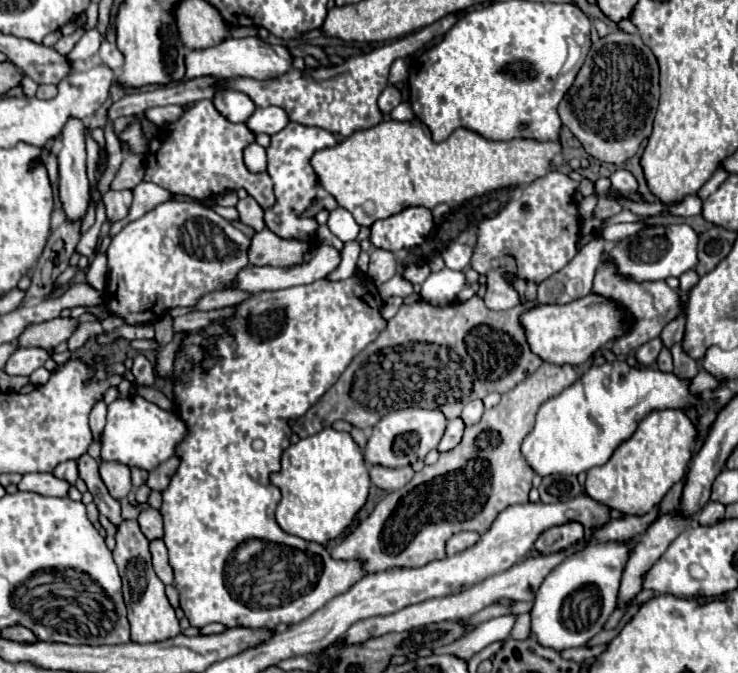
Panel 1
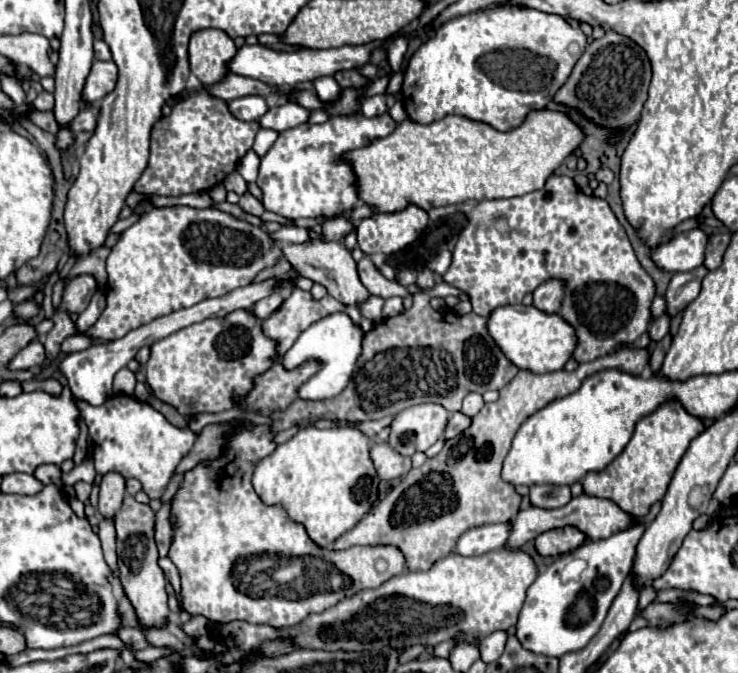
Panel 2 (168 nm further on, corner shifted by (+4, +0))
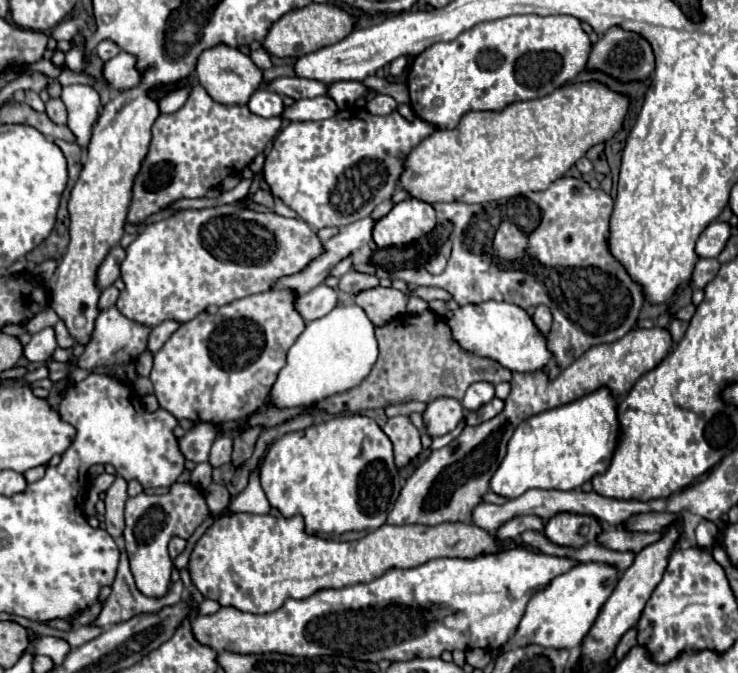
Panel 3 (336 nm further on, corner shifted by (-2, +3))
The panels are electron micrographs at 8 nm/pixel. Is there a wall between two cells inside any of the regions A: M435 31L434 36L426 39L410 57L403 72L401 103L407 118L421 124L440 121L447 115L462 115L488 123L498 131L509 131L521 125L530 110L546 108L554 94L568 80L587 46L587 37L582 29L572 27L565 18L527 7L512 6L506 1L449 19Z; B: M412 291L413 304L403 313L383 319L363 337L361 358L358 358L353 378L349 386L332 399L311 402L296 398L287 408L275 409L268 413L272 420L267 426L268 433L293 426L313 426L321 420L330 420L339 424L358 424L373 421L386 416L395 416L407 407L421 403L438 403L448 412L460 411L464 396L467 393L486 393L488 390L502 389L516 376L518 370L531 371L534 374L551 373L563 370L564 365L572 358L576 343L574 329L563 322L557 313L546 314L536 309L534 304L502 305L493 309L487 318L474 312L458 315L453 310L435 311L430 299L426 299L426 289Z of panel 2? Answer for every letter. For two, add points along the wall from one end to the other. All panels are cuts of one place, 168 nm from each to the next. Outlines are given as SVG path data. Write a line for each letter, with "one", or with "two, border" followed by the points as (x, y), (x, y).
A: one
B: two, border (486, 318), (486, 332), (497, 348), (518, 369)

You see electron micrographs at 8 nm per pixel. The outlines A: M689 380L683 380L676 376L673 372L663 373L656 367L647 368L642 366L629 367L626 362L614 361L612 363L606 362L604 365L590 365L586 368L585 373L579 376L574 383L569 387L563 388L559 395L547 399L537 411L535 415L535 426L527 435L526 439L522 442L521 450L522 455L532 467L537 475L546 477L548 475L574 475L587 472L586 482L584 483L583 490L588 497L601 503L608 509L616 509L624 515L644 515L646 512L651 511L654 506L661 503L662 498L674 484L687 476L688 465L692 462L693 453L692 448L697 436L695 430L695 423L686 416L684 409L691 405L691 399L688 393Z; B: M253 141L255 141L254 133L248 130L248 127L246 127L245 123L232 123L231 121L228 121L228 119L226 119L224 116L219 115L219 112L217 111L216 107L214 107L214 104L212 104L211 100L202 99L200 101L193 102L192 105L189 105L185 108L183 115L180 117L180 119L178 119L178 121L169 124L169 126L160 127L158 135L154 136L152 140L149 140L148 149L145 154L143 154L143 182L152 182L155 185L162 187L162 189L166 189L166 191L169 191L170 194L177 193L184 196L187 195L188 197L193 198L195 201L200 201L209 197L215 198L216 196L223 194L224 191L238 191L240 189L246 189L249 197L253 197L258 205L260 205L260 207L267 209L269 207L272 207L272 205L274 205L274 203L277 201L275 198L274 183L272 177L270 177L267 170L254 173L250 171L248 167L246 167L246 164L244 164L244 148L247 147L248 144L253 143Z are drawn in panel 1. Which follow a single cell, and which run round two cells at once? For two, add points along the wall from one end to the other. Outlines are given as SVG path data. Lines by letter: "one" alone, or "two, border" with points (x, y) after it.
A: two, border (682, 410), (668, 407), (649, 413), (605, 462), (586, 471)
B: one

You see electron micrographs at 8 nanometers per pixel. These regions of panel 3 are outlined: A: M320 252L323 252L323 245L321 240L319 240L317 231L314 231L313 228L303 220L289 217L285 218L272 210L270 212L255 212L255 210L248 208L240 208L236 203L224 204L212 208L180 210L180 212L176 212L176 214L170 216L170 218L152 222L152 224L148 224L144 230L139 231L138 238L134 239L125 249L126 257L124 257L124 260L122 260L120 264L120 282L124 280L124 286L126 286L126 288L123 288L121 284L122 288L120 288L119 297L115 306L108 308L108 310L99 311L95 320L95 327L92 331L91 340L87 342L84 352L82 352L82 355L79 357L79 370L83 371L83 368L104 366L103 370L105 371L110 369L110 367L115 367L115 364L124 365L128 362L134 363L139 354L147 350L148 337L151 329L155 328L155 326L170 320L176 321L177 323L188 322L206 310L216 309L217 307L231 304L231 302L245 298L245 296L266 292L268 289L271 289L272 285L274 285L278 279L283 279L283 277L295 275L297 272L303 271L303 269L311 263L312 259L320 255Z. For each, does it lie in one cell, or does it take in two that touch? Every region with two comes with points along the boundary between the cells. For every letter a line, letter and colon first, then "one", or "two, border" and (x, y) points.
A: two, border (115, 305), (128, 318), (146, 325), (150, 329)

